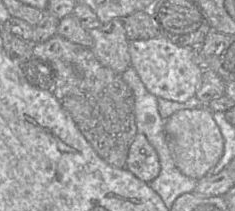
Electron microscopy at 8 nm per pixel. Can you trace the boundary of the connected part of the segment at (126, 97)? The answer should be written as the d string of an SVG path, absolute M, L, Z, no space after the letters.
M55 35L33 47L33 57L48 62L55 70L52 93L70 113L97 155L116 168L125 168L137 128L134 95L122 75L104 67L89 48Z

